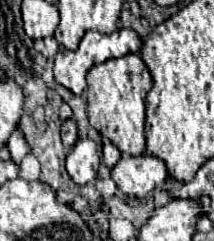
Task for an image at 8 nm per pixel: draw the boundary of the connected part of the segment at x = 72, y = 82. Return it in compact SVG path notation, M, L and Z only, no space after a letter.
M117 29L115 33L99 33L99 31L89 31L85 33L85 37L81 39L79 43L79 49L77 51L69 51L69 49L59 49L59 53L55 55L55 81L61 83L63 87L67 87L69 91L73 91L75 95L81 95L87 87L85 83L85 75L87 71L95 65L95 63L103 63L107 59L113 59L113 57L123 57L123 55L129 55L129 53L139 53L141 51L141 37L133 31L133 29Z

